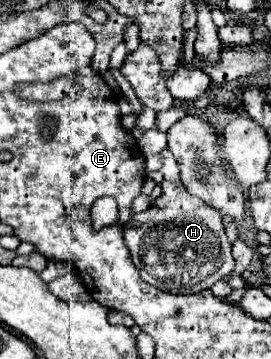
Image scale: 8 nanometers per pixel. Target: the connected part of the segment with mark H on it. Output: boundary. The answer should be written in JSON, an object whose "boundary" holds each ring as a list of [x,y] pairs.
{"boundary":[[[163,149],[161,159],[161,195],[147,211],[135,215],[139,221],[133,219],[125,225],[125,243],[131,251],[133,265],[139,269],[145,283],[175,295],[201,293],[205,287],[211,287],[233,271],[235,261],[231,247],[225,227],[221,225],[221,215],[201,199],[187,195],[171,151]]]}

